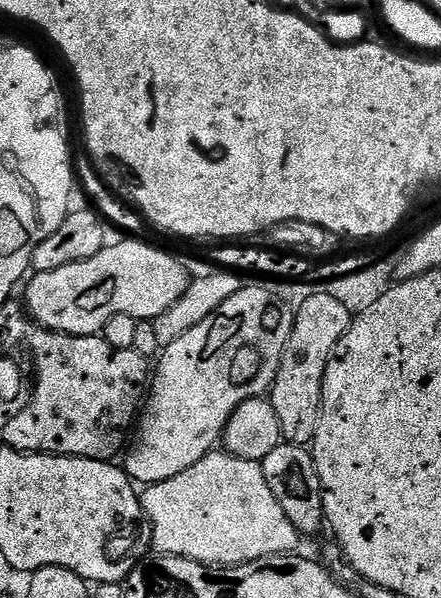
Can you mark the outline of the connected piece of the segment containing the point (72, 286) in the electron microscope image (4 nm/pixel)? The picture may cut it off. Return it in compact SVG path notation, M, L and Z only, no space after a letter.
M126 238L123 244L103 248L102 252L85 262L63 266L58 270L35 272L26 283L26 311L34 323L51 332L69 333L71 336L94 336L102 333L106 322L117 314L129 314L135 320L154 321L169 307L180 300L191 285L192 278L186 265L169 253L133 238Z

